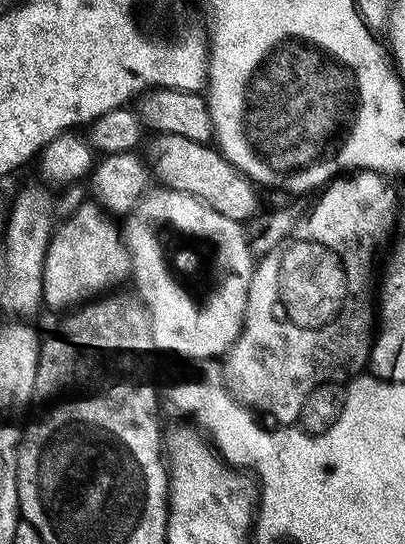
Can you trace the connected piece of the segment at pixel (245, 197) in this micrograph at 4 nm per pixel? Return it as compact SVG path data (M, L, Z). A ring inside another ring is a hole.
M163 133L155 134L153 138L148 159L152 164L153 174L162 178L163 188L196 197L201 203L207 203L212 209L216 209L216 213L237 223L245 224L259 214L259 188L240 169L233 167L223 157L222 152L210 143L192 141L192 137Z

